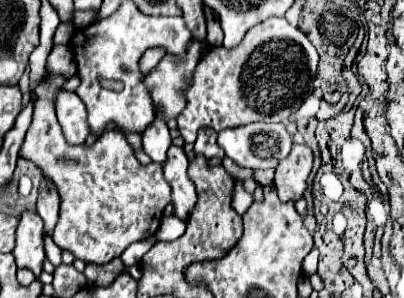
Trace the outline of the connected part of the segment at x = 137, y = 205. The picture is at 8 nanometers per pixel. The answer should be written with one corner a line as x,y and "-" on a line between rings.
61,76
43,78
39,82
33,122
19,156
41,166
59,190
61,206
55,232
51,234
53,242
83,262
107,264
121,256
129,244
155,234
155,224
159,228
161,212
171,202
171,188
163,178
163,164
139,164
133,156
133,148
117,130
105,132
91,146
69,146
53,106
57,88
63,82
65,78

